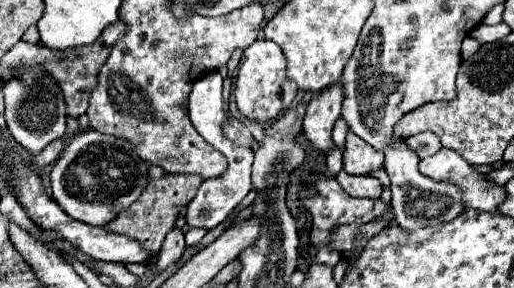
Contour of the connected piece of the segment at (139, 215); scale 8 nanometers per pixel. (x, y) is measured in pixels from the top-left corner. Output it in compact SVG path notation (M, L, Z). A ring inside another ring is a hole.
M164 175L162 179L150 181L144 193L140 195L140 199L134 205L130 205L126 211L122 211L110 225L106 225L106 229L140 241L142 247L146 247L150 253L156 255L160 251L166 233L174 227L180 209L194 199L200 183L202 177L198 175Z

